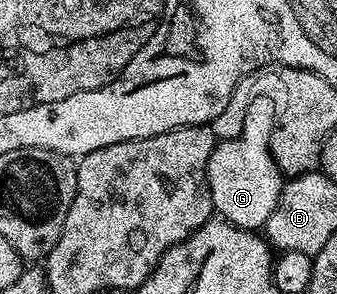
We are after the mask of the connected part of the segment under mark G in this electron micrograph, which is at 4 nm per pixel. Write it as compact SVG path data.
M256 95L246 108L246 117L243 118L242 130L234 139L221 140L207 162L206 188L211 194L212 207L221 219L238 228L247 228L249 231L263 229L274 212L278 198L284 185L284 176L273 160L269 150L270 134L274 128L274 102L266 95Z

